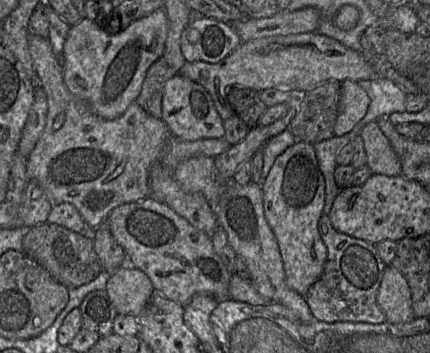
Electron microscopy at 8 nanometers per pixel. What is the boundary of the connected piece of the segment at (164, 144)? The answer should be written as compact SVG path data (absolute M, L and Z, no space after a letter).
M29 33L28 49L39 86L47 96L48 111L45 128L27 157L27 179L37 180L52 204L73 205L91 229L98 228L116 207L149 196L149 170L156 161L161 160L164 150L170 153L168 168L174 171L181 161L194 156L216 157L231 146L223 138L197 141L173 138L162 120L148 115L136 103L131 104L120 117L114 120L102 119L84 102L69 93L64 84L62 60L54 54L47 38Z

